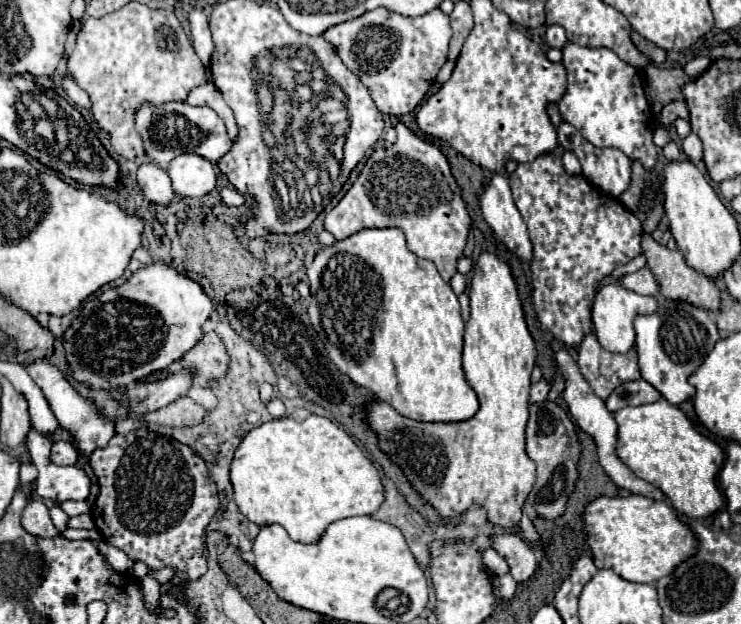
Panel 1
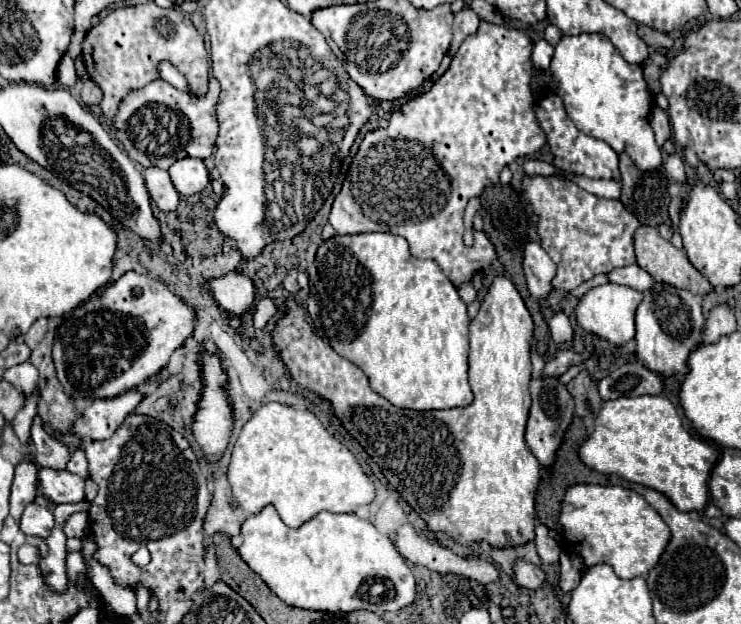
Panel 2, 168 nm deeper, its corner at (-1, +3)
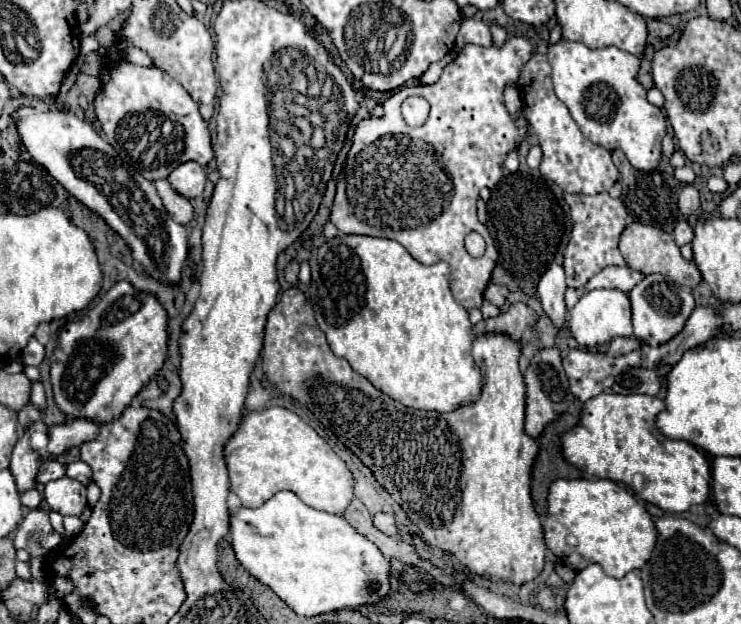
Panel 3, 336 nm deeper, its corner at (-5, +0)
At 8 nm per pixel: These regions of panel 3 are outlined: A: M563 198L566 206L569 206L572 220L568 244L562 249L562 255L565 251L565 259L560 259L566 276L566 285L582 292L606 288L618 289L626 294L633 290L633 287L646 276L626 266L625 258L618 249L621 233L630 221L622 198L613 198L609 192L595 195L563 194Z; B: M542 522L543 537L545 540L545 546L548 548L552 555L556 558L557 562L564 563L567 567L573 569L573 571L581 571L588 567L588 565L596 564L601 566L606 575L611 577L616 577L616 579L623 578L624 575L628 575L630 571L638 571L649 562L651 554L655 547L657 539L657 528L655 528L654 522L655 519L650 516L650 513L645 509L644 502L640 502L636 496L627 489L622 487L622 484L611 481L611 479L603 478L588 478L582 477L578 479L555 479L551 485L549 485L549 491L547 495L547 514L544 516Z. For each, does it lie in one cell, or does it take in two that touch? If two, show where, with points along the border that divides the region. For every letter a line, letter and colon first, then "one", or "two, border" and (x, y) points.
A: two, border (625, 266), (605, 266), (582, 289)
B: one

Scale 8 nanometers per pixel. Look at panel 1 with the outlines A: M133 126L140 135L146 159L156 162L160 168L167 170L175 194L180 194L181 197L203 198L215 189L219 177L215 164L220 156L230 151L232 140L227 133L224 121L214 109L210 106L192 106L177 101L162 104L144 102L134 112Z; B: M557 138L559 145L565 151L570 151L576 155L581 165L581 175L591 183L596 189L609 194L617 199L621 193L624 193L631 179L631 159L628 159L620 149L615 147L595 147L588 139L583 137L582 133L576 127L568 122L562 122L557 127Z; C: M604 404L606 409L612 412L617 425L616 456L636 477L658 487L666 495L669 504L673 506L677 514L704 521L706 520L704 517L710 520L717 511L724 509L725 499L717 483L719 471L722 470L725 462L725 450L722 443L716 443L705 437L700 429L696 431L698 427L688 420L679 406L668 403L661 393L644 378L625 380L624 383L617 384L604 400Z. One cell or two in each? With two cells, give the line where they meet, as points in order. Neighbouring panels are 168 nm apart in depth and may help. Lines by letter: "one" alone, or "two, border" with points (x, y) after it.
A: two, border (214, 164), (199, 154), (183, 153), (179, 154), (168, 165), (167, 170)
B: one
C: two, border (662, 397), (646, 404), (624, 406), (612, 412)

